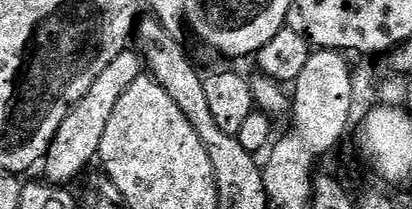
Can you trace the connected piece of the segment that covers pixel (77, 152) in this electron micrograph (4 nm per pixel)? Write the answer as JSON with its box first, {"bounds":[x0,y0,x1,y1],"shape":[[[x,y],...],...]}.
{"bounds":[42,47,145,186],"shape":[[[129,47],[122,51],[122,55],[118,55],[118,59],[114,59],[114,63],[110,63],[110,67],[102,71],[102,75],[98,75],[98,79],[94,79],[90,91],[86,91],[86,95],[78,99],[66,119],[62,119],[62,127],[58,127],[58,135],[54,135],[42,162],[43,180],[49,185],[71,186],[71,181],[78,180],[83,175],[84,168],[99,158],[102,135],[110,124],[110,115],[113,114],[118,99],[126,95],[130,83],[137,81],[145,69],[143,57],[135,48]]]}

